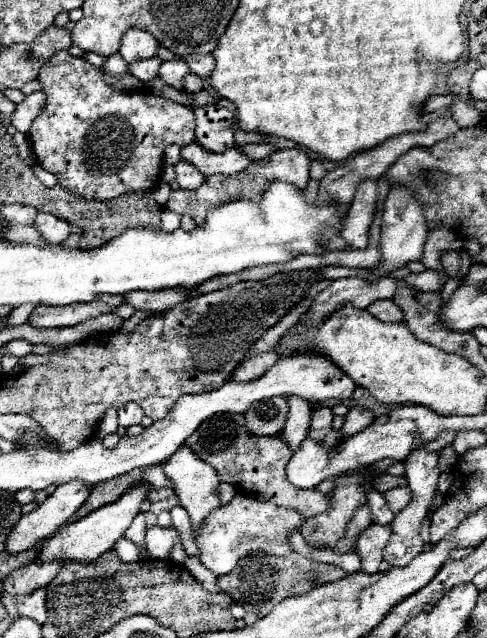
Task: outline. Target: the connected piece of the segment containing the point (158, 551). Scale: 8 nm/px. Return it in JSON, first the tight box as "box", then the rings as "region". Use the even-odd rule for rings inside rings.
{"box":[144,526,182,560],"region":[[[150,526],[144,534],[144,544],[152,560],[168,560],[170,550],[178,542],[182,542],[182,536],[180,536],[180,530],[176,530],[174,526],[168,526],[168,528]]]}

